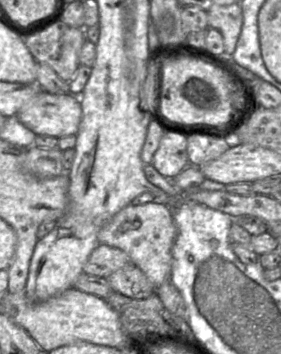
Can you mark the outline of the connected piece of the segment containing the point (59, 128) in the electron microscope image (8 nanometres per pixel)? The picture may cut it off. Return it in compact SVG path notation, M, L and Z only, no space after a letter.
M41 90L21 107L16 116L36 135L60 139L77 134L82 108L79 96L71 93L54 95Z

